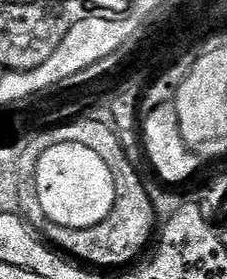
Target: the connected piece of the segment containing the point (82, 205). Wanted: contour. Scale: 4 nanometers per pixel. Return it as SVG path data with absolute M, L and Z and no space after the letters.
M80 143L45 145L35 159L36 191L45 219L76 230L89 229L106 219L115 205L115 182L97 152Z

